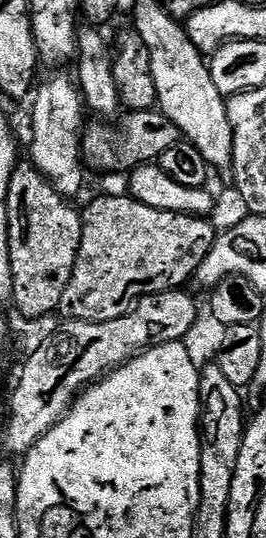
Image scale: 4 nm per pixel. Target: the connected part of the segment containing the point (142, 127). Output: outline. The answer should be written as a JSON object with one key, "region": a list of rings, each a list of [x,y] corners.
{"region":[[[158,110],[146,112],[128,111],[120,115],[119,132],[110,128],[110,123],[88,123],[81,132],[81,147],[83,149],[83,163],[95,172],[115,172],[119,167],[124,170],[138,168],[140,164],[150,164],[158,161],[161,154],[174,144],[180,143],[179,128],[169,122],[169,118]]]}

